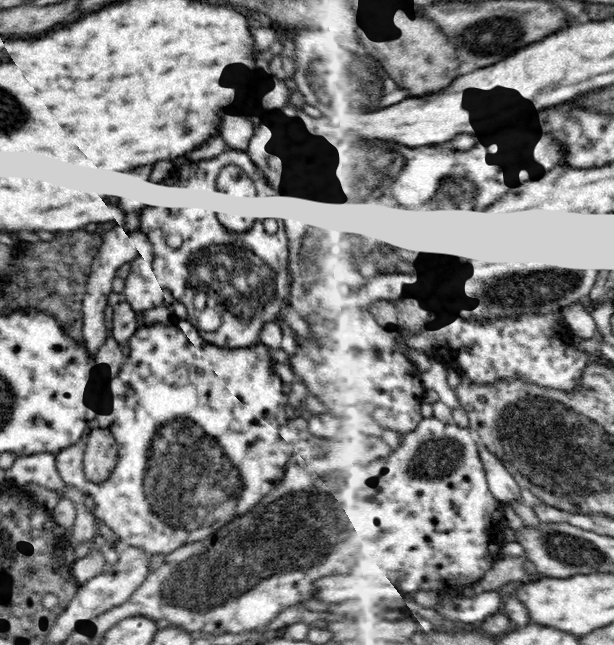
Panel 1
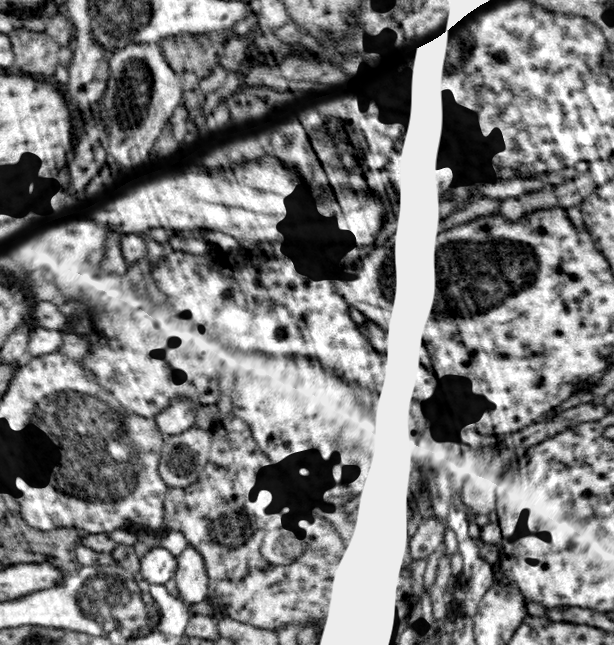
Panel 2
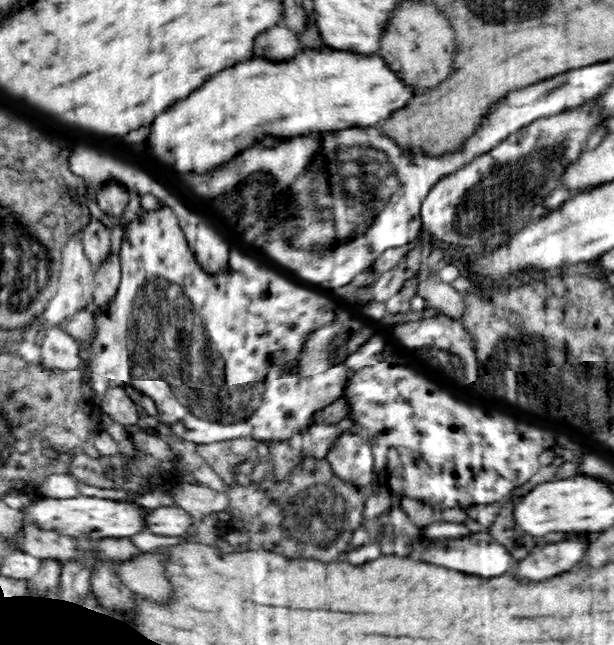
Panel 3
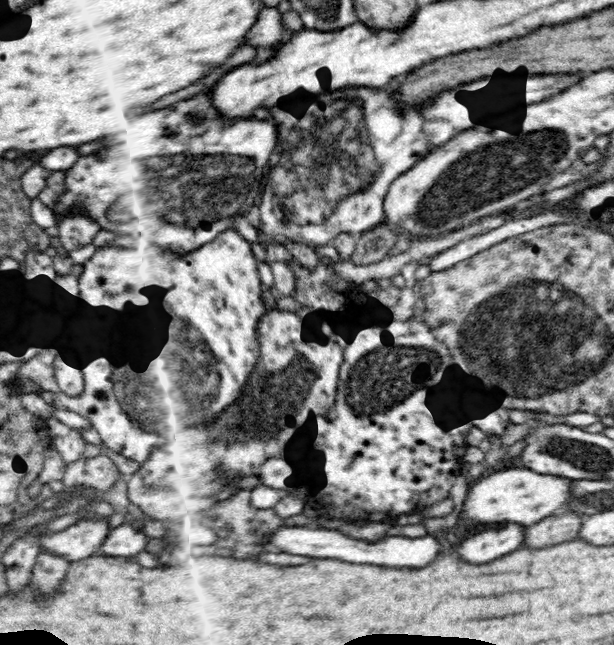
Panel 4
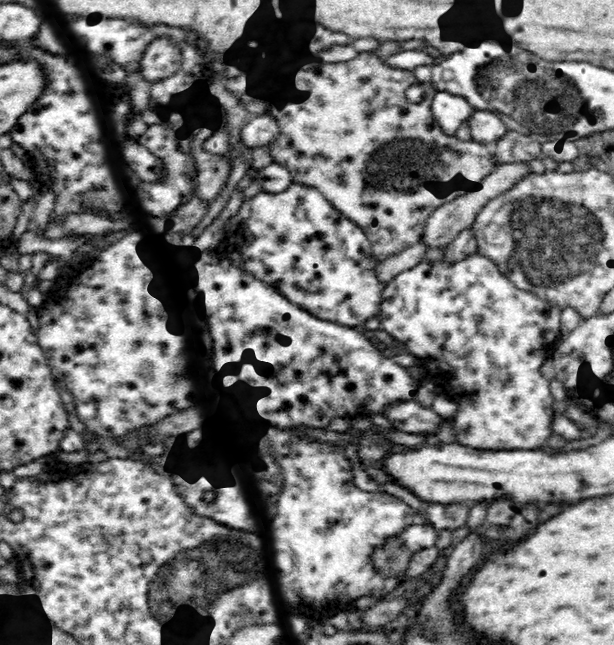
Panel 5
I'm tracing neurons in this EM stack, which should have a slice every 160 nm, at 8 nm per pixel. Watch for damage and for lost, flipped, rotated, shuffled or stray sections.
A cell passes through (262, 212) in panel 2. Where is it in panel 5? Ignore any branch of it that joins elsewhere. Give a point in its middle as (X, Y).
(440, 473)

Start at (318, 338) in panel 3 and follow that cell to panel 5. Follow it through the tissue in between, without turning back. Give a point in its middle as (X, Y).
(345, 128)

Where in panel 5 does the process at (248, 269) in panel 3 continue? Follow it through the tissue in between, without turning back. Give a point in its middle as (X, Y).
(461, 311)

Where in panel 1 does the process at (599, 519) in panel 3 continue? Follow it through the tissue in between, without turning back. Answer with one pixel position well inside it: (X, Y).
(577, 605)

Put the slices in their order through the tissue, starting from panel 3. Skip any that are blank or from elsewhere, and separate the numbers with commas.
3, 4, 1, 5, 2

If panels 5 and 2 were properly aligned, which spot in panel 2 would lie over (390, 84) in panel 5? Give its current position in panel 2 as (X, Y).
(237, 594)

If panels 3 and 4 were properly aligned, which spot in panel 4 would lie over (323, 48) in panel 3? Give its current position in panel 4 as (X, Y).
(313, 28)

